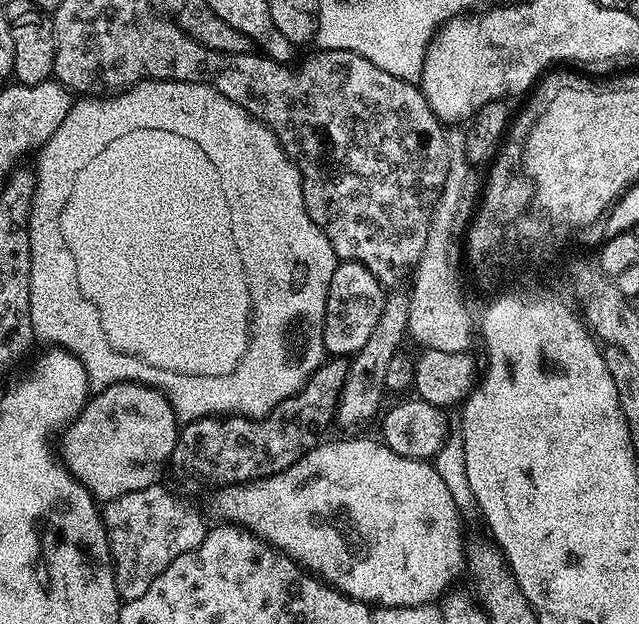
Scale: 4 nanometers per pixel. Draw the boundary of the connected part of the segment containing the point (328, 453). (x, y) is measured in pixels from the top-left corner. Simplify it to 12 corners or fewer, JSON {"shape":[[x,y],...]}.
{"shape":[[317,443],[216,512],[369,606],[465,567],[435,463]]}

